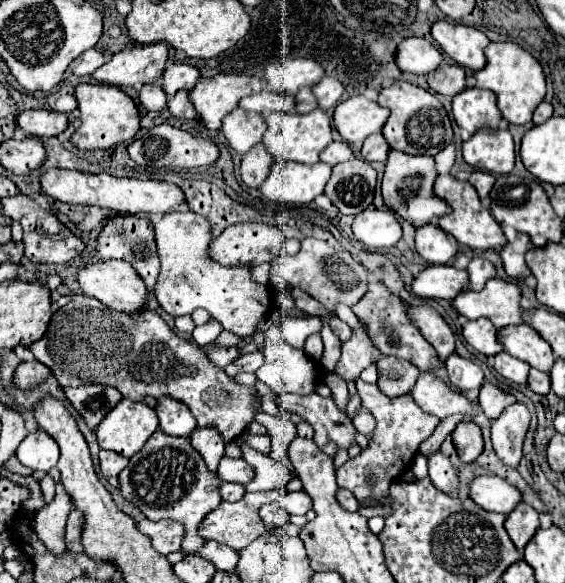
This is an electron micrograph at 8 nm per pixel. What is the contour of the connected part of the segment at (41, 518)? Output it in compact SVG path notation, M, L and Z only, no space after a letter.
M57 484L53 502L43 506L33 518L35 534L53 556L61 556L67 550L63 534L65 534L65 520L69 512L71 512L71 498L67 498L67 492L63 490L63 486Z

